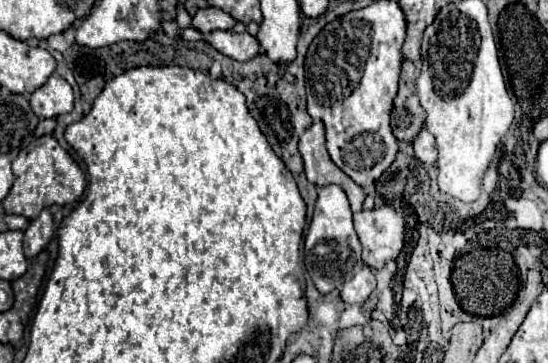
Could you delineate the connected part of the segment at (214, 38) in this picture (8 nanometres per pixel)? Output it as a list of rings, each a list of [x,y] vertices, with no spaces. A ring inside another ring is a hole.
[[[182,28],[180,36],[186,40],[206,40],[218,52],[234,60],[252,60],[260,52],[258,38],[248,32],[232,32],[232,30],[216,30],[210,34],[200,34],[196,28]]]

